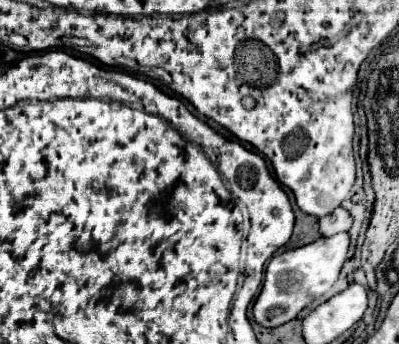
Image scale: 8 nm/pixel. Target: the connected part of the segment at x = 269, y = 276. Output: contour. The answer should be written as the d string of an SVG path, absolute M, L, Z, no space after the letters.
M337 233L333 237L321 237L309 245L275 255L265 271L261 293L253 305L253 317L263 327L279 327L297 317L297 313L311 301L327 293L337 281L349 251L349 233Z

